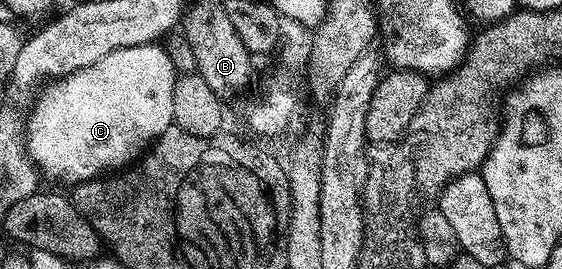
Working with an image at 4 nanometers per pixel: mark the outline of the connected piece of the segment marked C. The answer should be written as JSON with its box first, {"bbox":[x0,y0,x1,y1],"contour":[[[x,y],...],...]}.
{"bbox":[28,43,176,183],"contour":[[[153,43],[112,51],[92,66],[71,74],[64,81],[66,83],[39,107],[28,123],[28,144],[34,163],[45,176],[47,173],[50,177],[77,183],[121,170],[141,158],[154,140],[174,125],[172,91],[176,70],[171,54],[160,46]]]}

